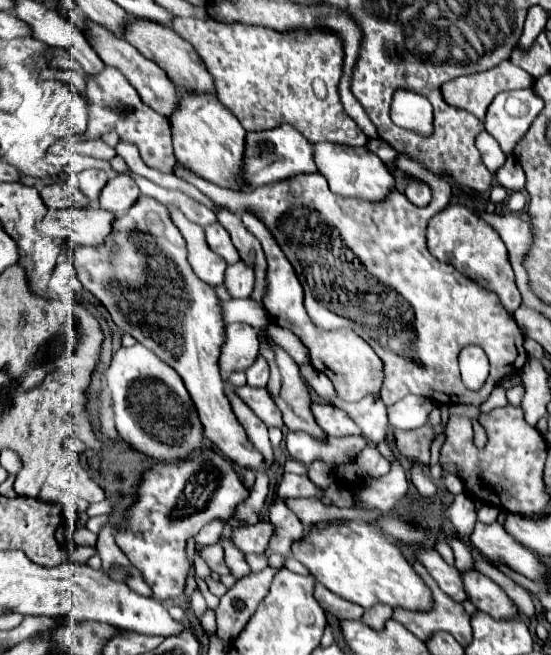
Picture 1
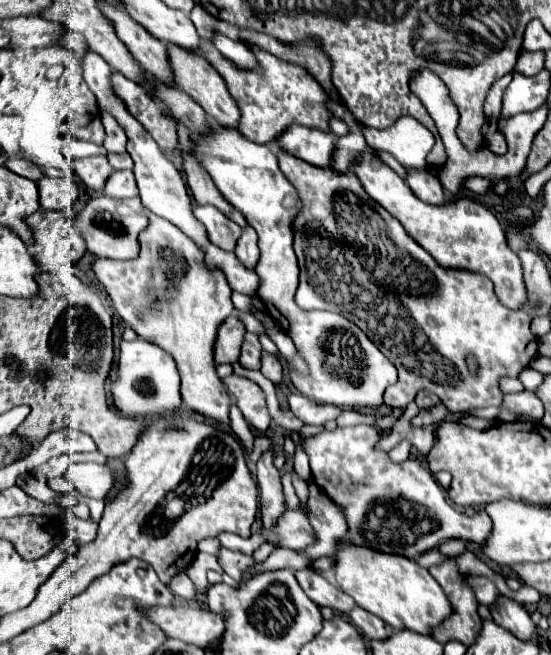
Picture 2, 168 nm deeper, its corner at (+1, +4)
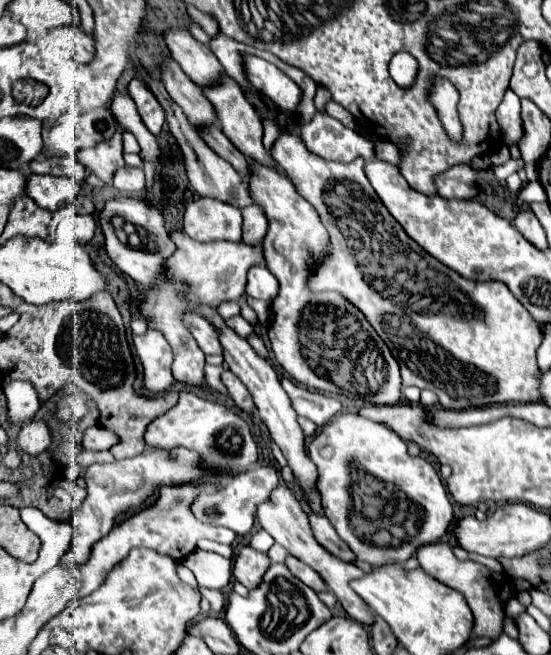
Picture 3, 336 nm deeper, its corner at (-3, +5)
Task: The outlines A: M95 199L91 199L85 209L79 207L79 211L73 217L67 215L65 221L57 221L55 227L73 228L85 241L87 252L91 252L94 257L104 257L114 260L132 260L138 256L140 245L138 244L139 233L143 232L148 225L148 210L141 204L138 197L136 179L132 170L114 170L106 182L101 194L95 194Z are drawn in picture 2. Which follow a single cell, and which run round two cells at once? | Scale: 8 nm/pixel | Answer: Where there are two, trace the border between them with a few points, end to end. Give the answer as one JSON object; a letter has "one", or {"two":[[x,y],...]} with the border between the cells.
{"A":{"two":[[101,194],[103,193],[113,198],[137,197]]}}

